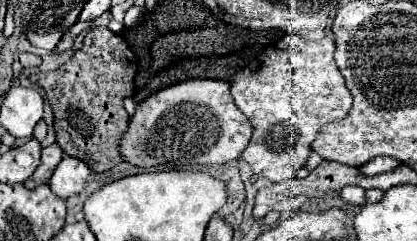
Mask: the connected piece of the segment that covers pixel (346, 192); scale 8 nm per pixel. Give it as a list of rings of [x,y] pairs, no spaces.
[[[345,186],[339,198],[349,206],[363,206],[365,204],[365,190],[359,186]]]

